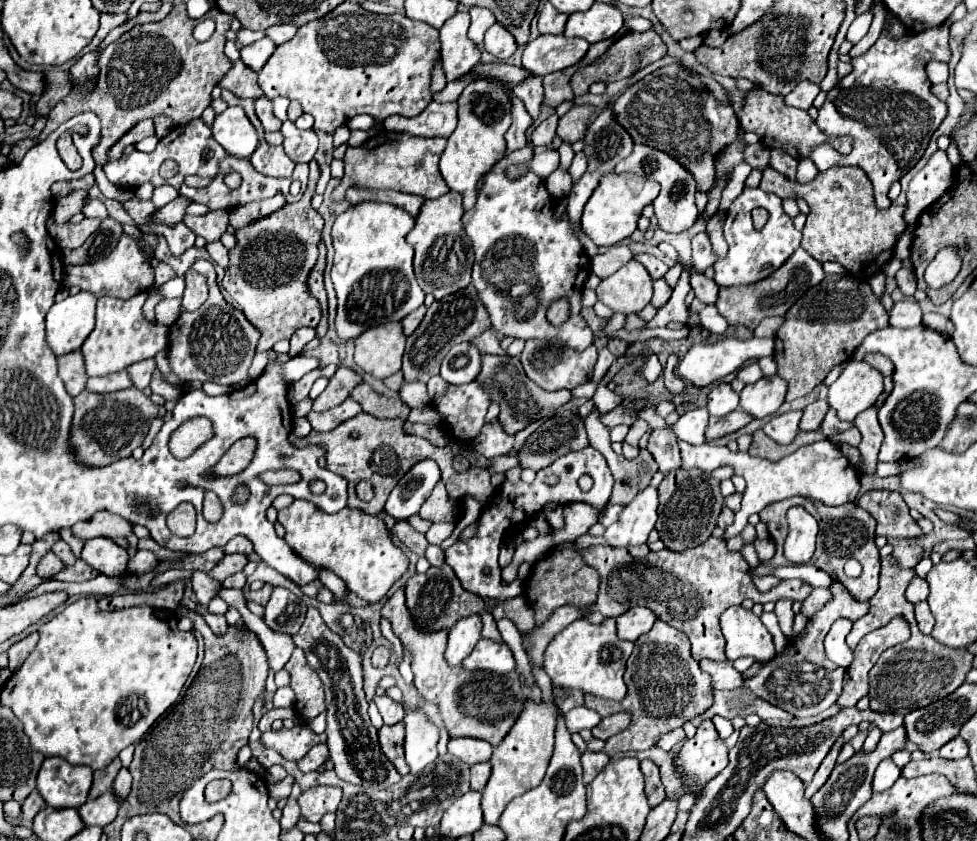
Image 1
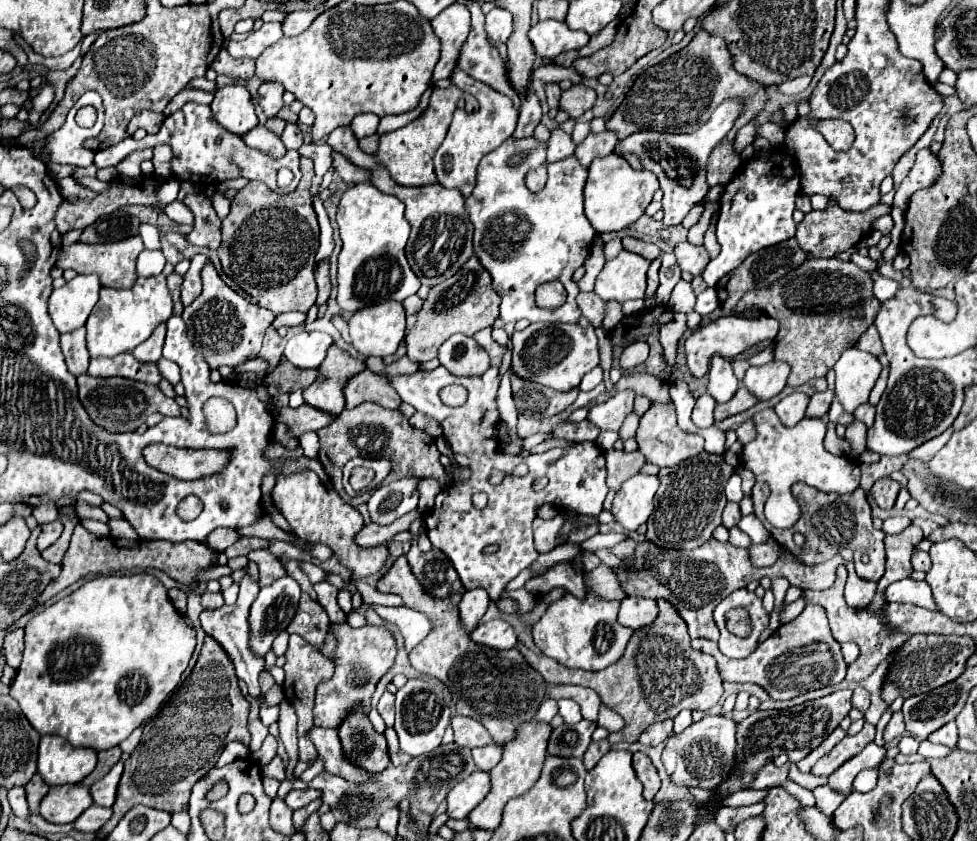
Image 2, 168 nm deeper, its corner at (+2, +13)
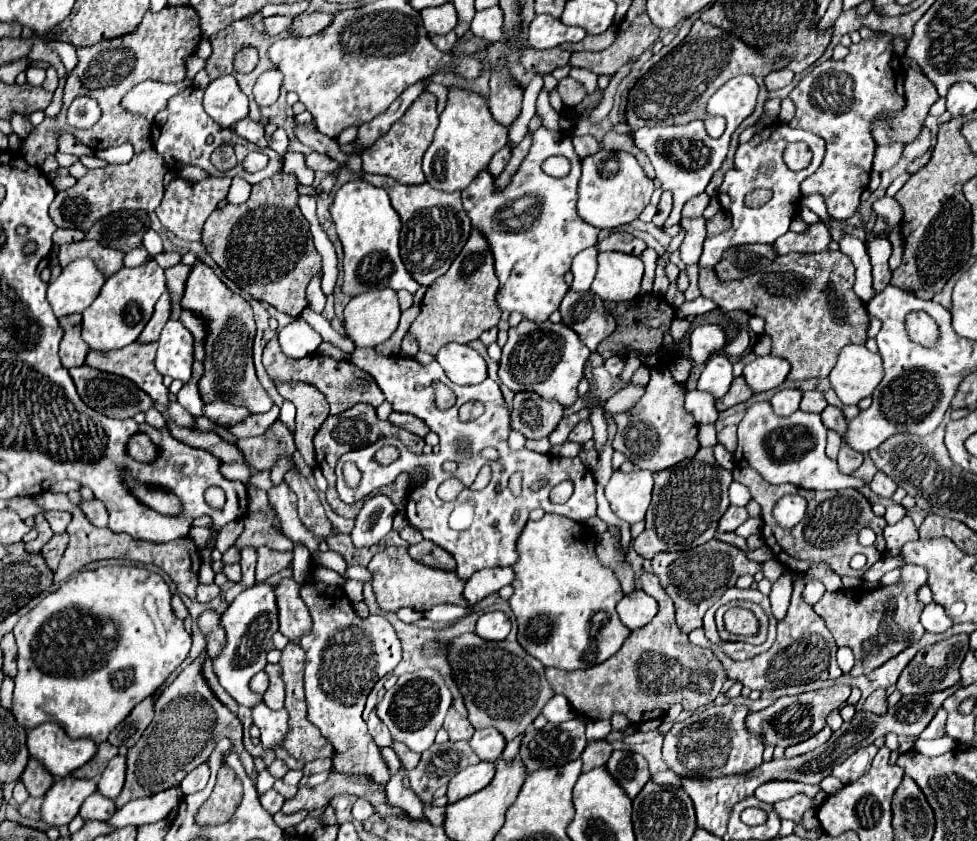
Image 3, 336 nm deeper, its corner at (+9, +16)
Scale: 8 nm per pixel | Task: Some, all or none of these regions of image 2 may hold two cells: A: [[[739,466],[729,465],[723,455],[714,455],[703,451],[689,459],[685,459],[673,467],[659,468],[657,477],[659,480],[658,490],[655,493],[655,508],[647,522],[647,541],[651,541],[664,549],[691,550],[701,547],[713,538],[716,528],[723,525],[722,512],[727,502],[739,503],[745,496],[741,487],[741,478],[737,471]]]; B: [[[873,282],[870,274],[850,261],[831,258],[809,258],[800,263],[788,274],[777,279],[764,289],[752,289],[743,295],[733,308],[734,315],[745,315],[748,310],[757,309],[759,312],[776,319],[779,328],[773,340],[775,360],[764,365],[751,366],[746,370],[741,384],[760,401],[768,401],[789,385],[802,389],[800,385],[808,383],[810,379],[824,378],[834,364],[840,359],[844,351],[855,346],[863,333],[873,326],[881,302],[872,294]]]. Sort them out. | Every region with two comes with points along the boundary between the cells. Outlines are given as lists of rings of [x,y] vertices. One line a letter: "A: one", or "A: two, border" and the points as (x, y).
A: two, border (736, 474), (724, 484), (724, 493), (728, 501)
B: two, border (775, 360), (783, 360), (790, 367), (786, 380), (787, 384)

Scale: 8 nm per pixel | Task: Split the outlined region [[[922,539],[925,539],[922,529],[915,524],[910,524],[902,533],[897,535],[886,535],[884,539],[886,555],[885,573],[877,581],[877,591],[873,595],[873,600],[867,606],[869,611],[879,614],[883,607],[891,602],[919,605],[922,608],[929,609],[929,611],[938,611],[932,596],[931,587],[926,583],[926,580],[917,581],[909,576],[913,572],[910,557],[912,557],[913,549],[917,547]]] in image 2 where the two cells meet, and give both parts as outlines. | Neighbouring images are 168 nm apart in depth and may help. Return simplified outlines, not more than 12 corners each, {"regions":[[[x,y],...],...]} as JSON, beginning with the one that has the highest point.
{"regions":[[[910,524],[886,535],[885,573],[867,606],[879,614],[887,605],[884,590],[908,577],[910,557],[922,541],[922,529]],[[910,576],[884,590],[887,603],[919,605],[938,611],[926,580]]]}

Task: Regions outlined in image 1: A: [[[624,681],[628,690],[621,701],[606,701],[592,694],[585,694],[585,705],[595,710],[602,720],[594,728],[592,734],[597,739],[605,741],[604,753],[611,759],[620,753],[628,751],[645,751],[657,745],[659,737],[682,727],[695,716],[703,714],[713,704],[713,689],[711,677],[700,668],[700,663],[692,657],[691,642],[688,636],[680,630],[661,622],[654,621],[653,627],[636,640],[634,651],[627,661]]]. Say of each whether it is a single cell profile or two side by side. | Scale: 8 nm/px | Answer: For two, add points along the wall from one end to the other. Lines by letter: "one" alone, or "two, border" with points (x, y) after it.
A: two, border (602, 717), (621, 710), (628, 711), (631, 714), (631, 721), (628, 726), (605, 741)

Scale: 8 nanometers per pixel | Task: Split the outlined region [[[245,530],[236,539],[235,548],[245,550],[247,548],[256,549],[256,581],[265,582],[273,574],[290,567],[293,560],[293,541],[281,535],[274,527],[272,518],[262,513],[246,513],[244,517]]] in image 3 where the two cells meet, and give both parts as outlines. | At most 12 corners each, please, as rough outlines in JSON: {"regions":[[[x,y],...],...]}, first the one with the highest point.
{"regions":[[[246,513],[237,550],[293,550],[270,516]],[[256,549],[256,581],[290,567],[293,551]]]}

